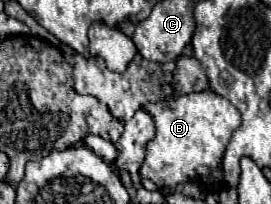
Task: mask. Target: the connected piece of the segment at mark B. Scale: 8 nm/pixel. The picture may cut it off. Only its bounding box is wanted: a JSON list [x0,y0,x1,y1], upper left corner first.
[63,53,239,187]

